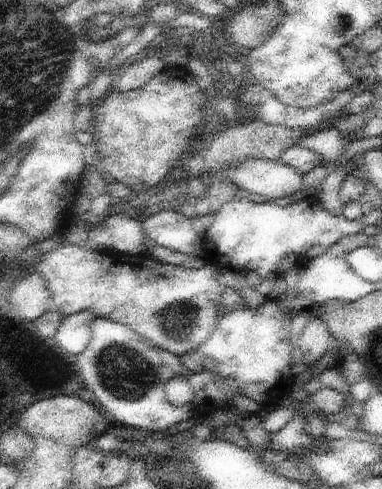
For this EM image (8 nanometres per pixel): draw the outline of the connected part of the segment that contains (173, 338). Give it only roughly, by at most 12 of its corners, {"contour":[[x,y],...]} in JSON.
{"contour":[[64,245],[38,274],[179,357],[220,322],[223,287],[146,254]]}

